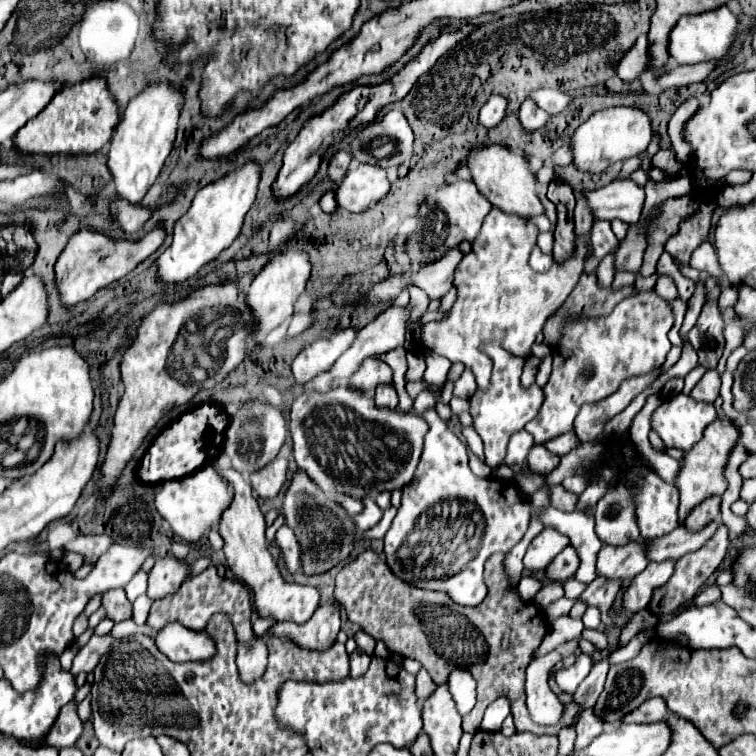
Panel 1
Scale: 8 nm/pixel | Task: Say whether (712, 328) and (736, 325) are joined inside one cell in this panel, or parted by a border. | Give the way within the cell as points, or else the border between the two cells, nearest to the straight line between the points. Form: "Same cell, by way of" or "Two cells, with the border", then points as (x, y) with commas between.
Two cells, with the border (716, 369), (718, 362), (722, 357), (722, 353), (725, 346), (724, 329), (726, 324)

